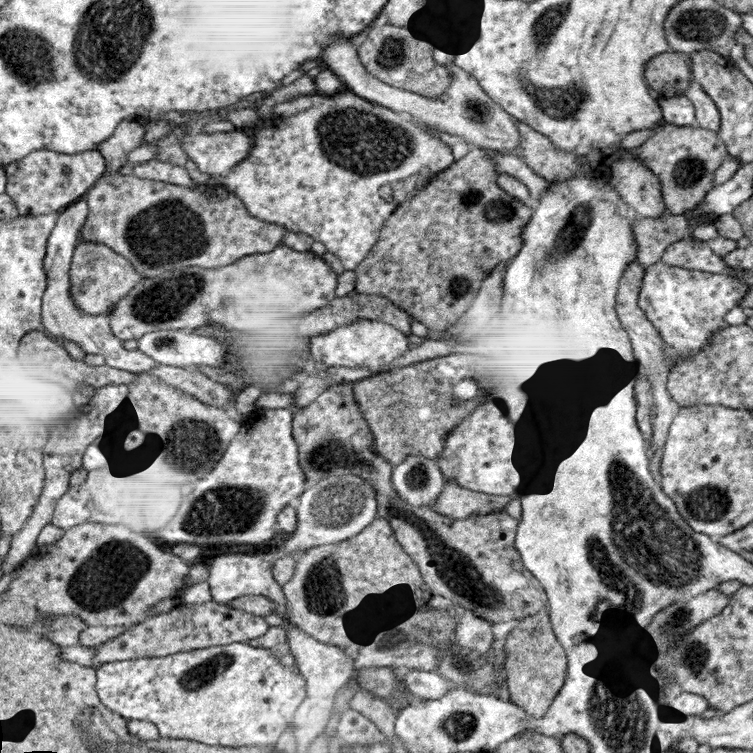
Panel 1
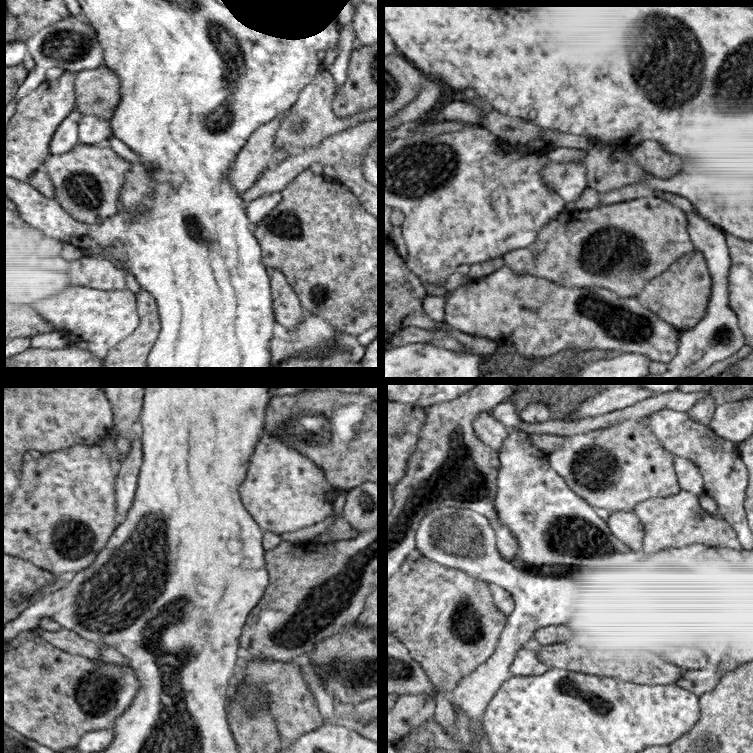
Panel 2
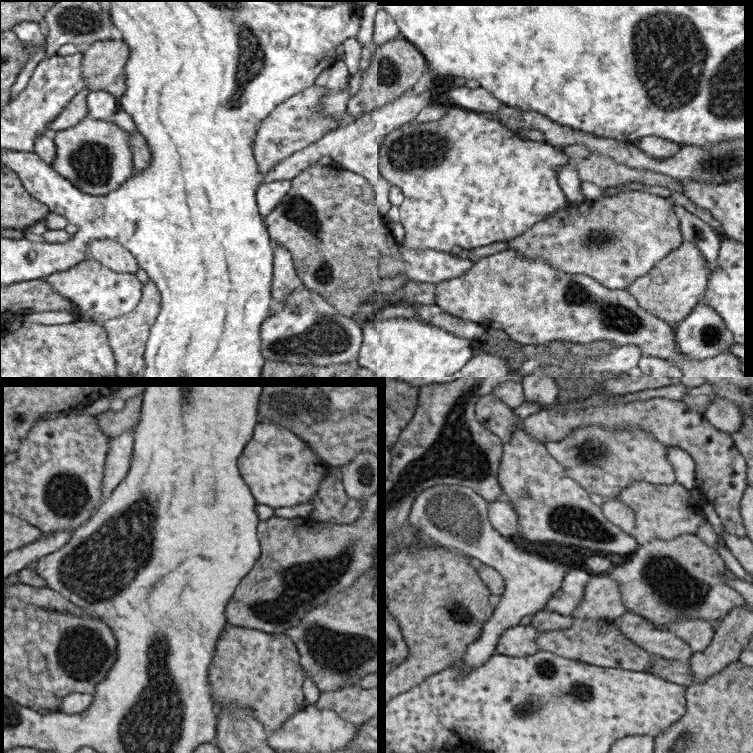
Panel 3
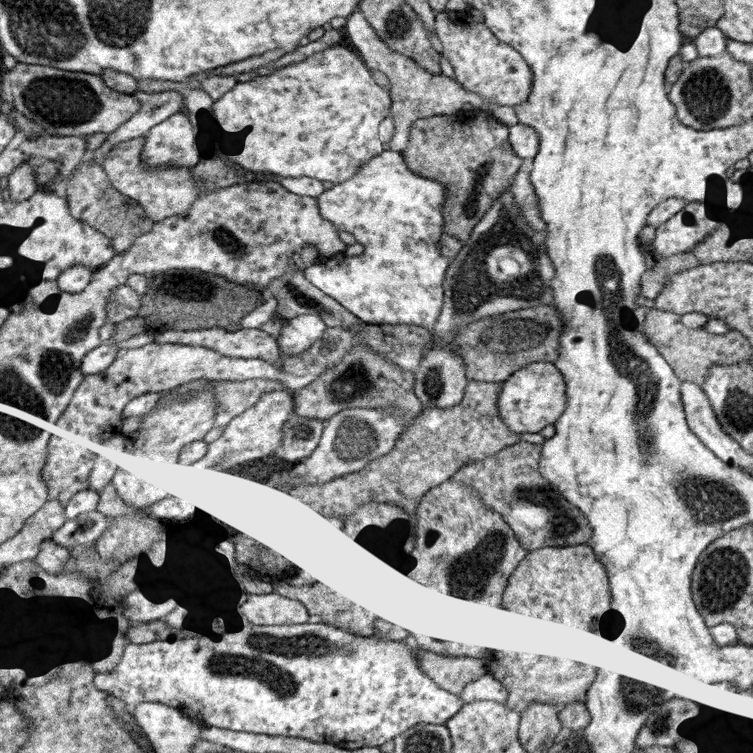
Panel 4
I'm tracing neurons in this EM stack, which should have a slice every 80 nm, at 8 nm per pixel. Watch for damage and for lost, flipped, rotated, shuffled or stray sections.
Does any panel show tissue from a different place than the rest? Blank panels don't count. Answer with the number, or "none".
none

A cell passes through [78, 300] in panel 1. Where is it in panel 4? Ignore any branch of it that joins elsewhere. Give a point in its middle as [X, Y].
[90, 198]

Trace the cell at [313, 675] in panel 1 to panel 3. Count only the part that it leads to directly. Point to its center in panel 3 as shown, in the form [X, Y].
[455, 517]

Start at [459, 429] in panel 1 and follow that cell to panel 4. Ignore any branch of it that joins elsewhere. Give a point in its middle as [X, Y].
[533, 399]

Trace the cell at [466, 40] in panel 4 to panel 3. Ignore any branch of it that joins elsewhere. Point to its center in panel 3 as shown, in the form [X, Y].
[298, 123]

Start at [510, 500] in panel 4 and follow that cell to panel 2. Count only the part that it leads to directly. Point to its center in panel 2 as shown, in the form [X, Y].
[314, 590]

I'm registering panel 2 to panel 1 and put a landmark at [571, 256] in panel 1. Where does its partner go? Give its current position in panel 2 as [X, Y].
[208, 273]

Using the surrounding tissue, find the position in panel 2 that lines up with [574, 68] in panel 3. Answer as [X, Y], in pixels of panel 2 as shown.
[569, 77]

